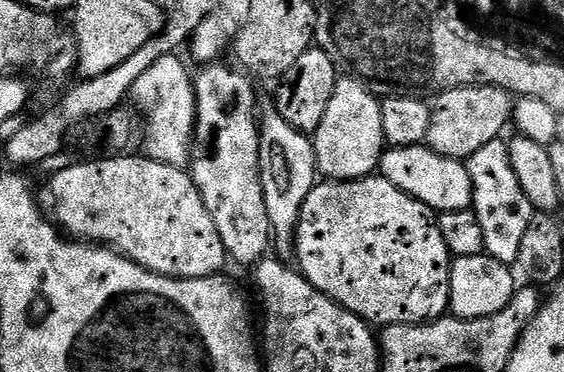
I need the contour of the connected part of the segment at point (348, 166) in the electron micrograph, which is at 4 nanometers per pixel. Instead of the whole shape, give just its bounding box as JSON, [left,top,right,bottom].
[313,79,385,180]

